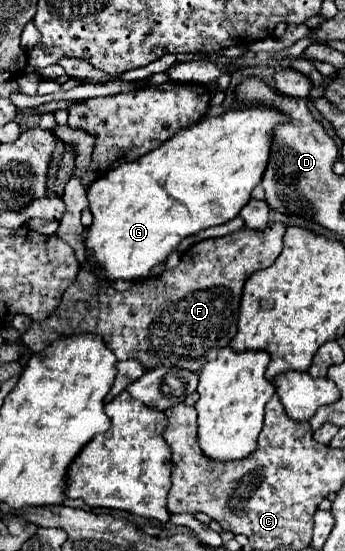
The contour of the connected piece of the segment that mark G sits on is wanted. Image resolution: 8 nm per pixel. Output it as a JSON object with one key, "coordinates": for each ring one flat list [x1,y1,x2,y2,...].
{"coordinates":[[262,105,234,109,220,117,204,117,188,129,178,131,158,149,96,179,86,191,94,219,92,225,86,229,84,249,88,263,94,263,98,267,98,289,108,289,118,279,146,279,150,269,164,263,168,255,176,251,184,237,234,219,250,201,252,189,262,179,270,153,272,129,280,121,284,121,282,113,278,113,276,109,264,109]]}

